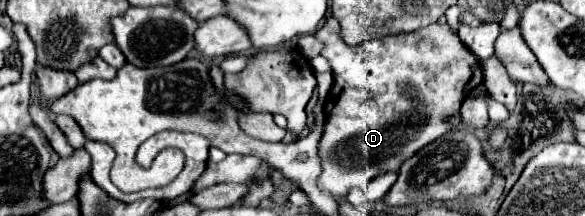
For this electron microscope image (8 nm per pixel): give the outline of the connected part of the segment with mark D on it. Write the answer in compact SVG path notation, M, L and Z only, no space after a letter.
M331 16L322 30L316 32L322 42L322 56L330 62L334 74L334 86L326 98L326 128L320 142L322 174L318 184L334 198L344 198L352 186L366 186L374 176L382 172L398 172L400 164L418 152L424 144L430 144L444 132L448 124L442 120L454 114L474 86L482 84L480 60L462 44L462 40L450 30L448 24L430 24L426 28L390 34L368 40L356 48L346 46L340 37L338 21Z

